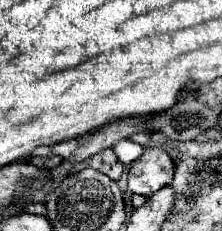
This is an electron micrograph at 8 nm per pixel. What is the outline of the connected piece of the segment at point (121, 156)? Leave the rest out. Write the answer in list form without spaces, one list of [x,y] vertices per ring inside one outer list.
[[[126,138],[126,140],[116,142],[116,144],[112,146],[112,150],[114,150],[114,154],[118,156],[118,160],[122,160],[122,164],[130,166],[136,158],[140,158],[140,154],[142,154],[144,148],[142,148],[140,144],[134,144],[134,142],[130,142],[130,140]]]

